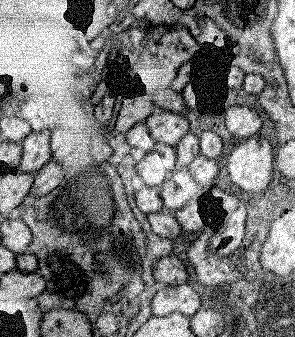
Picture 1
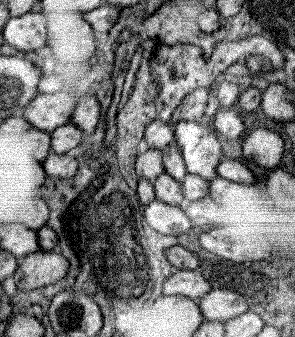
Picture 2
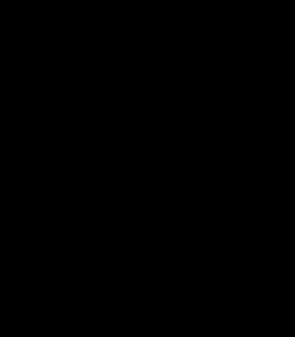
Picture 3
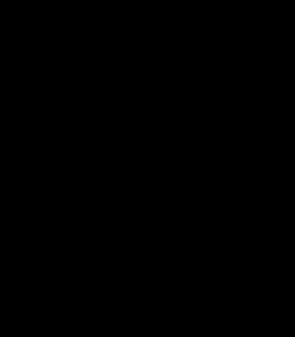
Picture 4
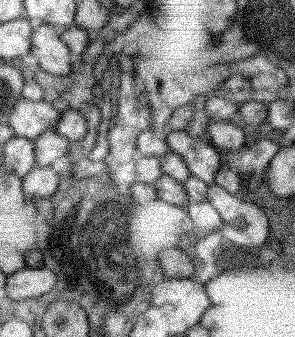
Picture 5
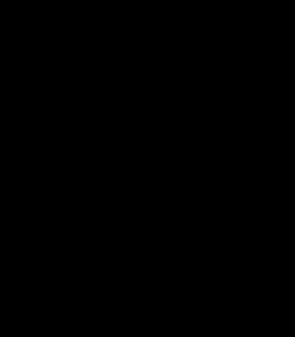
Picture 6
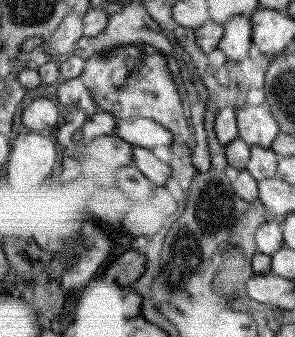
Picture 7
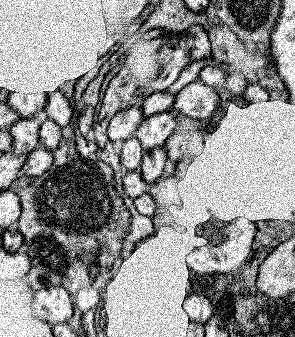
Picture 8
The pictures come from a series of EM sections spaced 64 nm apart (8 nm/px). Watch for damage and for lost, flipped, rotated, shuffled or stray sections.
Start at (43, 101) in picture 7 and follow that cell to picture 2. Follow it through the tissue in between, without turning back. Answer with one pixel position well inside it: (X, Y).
(263, 147)

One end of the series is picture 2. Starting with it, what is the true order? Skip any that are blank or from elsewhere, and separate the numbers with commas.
2, 5, 7, 1, 8

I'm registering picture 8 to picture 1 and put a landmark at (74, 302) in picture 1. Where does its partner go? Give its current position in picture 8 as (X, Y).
(61, 280)

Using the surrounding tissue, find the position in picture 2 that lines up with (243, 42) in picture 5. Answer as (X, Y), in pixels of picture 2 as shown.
(246, 22)

